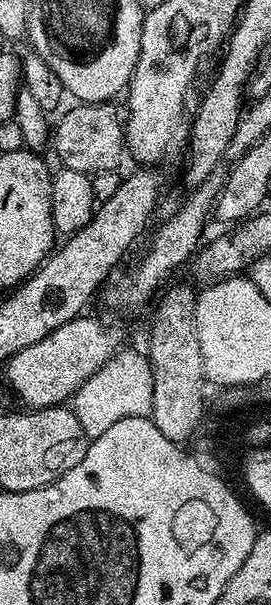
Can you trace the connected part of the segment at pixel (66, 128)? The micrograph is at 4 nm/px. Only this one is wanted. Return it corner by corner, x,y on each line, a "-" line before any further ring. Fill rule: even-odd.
77,103
60,121
54,124
54,146
65,168
79,172
101,172
119,165
120,155
126,152
122,116
116,113
115,103

